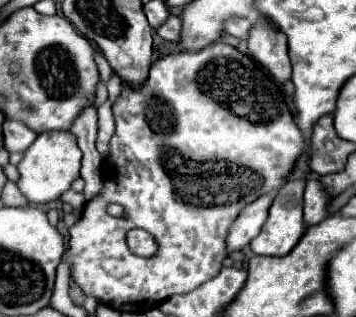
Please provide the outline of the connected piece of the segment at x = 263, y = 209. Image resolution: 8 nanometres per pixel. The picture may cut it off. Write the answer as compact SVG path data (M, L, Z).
M277 190L257 198L255 202L251 202L249 206L245 206L241 210L239 218L233 222L229 236L227 236L229 252L241 250L245 244L249 244L261 232L261 226L265 224L267 216L269 216L269 206L273 204L275 196L277 196Z

